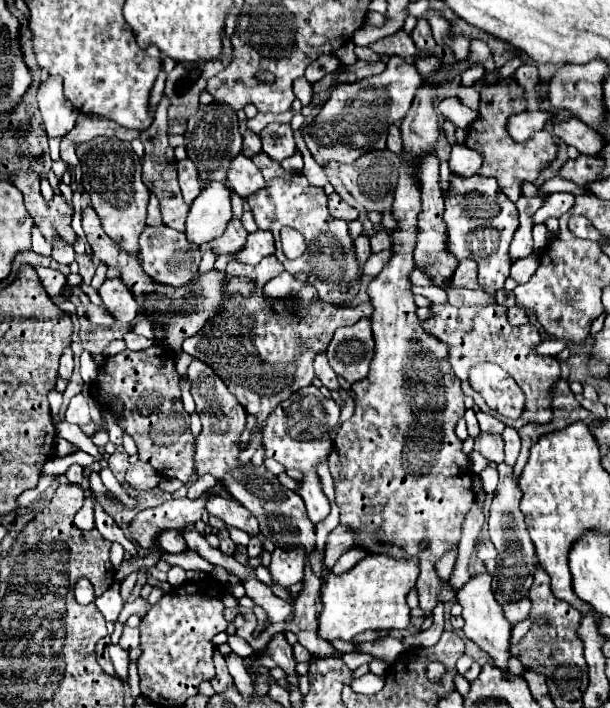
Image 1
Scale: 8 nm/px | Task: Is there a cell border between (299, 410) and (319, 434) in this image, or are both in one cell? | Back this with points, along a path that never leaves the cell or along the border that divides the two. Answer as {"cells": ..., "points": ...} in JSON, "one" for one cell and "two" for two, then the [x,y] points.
{"cells":"one","points":[[312,420]]}

